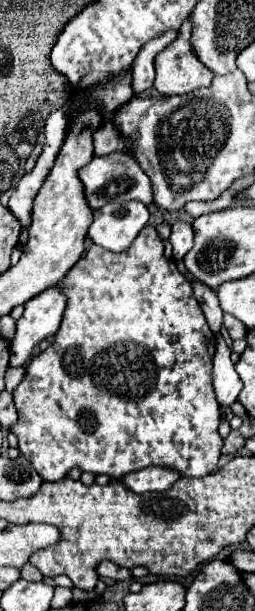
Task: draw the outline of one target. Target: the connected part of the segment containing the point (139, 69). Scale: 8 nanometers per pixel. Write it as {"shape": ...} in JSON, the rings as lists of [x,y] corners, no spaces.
{"shape":[[[165,31],[157,37],[153,37],[149,43],[143,45],[143,49],[137,53],[135,61],[133,61],[133,69],[131,69],[131,75],[133,75],[133,93],[139,95],[147,89],[153,87],[153,79],[155,79],[155,69],[153,69],[153,61],[155,61],[155,55],[161,53],[167,45],[171,45],[171,41],[175,41],[179,31]]]}

